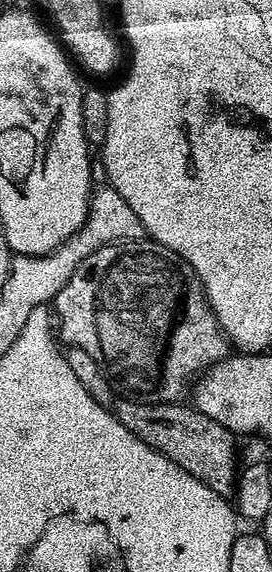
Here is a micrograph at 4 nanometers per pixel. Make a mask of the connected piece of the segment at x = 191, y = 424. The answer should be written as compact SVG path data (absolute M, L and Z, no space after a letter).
M152 399L129 400L133 401L118 400L115 405L115 416L123 423L123 427L127 427L127 431L131 431L143 443L147 443L147 447L171 459L183 471L198 477L216 493L225 495L228 494L228 489L230 492L234 488L233 441L235 437L227 427L215 423L215 419L203 415L189 403L170 403Z

